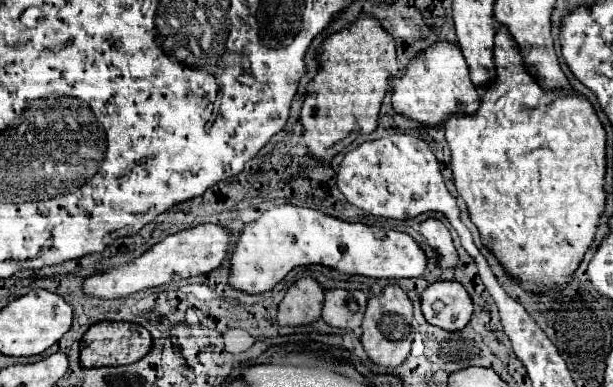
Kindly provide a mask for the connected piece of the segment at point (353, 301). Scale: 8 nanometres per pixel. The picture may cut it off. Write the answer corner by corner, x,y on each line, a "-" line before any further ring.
327,289
323,303
323,321
327,325
353,331
361,325
367,295
359,289

